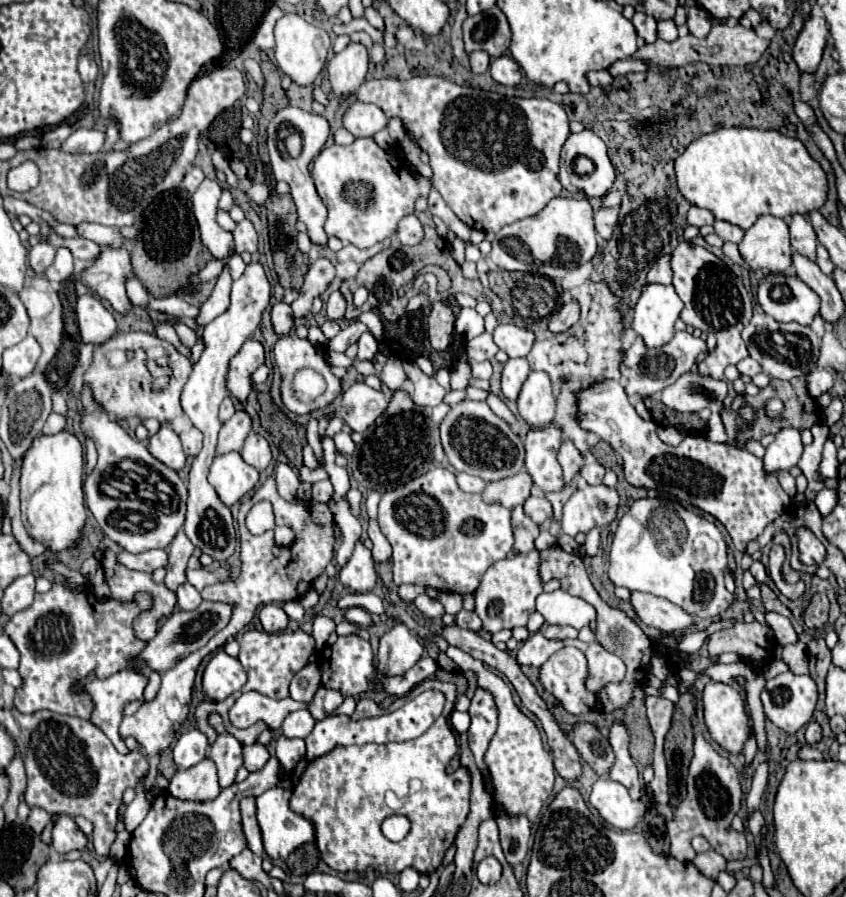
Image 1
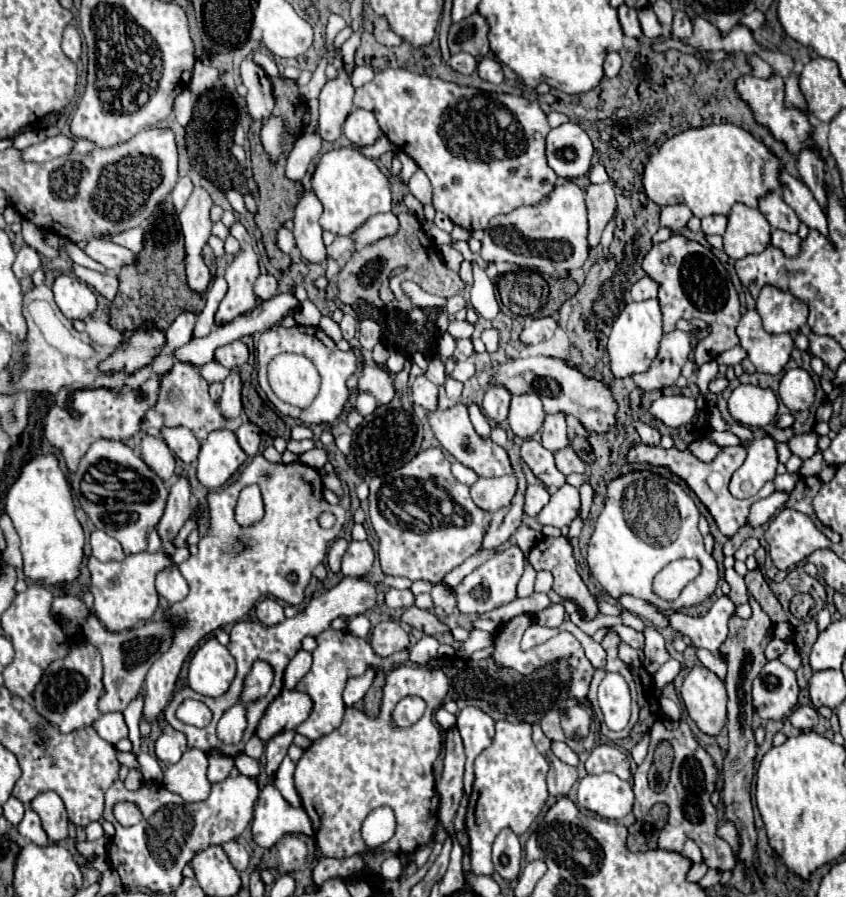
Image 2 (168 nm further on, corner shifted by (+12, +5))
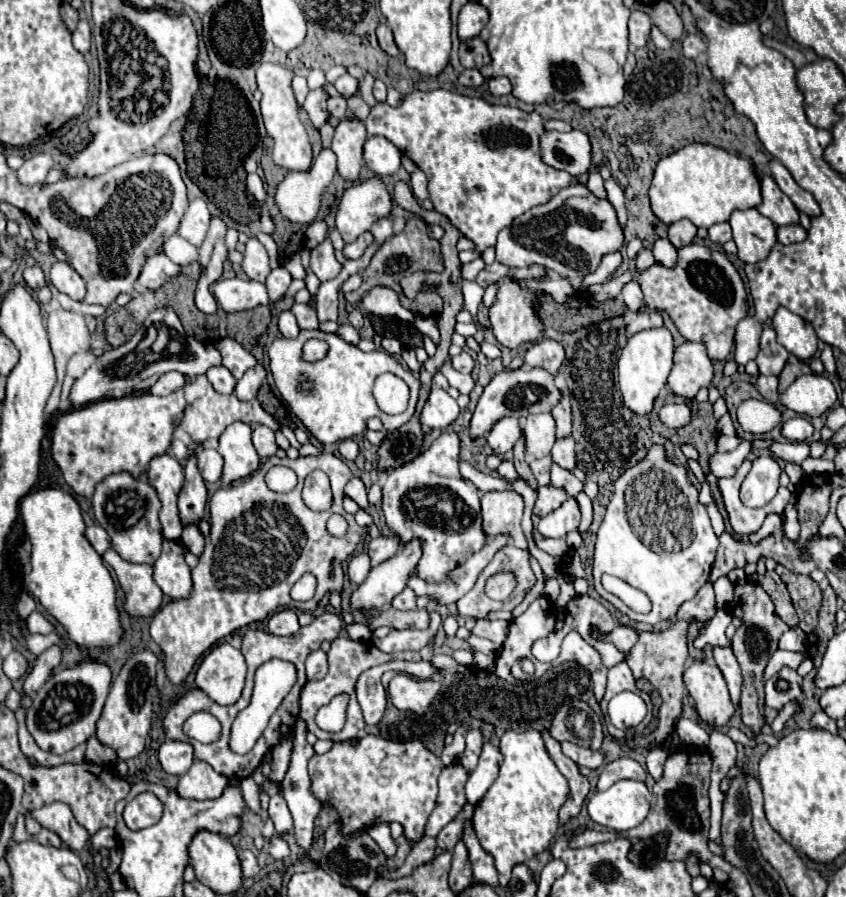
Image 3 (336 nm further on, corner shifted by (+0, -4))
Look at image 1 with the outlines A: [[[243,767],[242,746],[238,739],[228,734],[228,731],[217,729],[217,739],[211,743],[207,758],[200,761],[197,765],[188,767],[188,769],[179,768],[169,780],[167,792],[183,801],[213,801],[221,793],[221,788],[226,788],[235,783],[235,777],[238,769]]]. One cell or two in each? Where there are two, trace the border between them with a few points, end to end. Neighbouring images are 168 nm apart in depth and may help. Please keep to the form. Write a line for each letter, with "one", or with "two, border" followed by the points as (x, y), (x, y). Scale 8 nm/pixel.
A: two, border (207, 758), (215, 764), (220, 788)

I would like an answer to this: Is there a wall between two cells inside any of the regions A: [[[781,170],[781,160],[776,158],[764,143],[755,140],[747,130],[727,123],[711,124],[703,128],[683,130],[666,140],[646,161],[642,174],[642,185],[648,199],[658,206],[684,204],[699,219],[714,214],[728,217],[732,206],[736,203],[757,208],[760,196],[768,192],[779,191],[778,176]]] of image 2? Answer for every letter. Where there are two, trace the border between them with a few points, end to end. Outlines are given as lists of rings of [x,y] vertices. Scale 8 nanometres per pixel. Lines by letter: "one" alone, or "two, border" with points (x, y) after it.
A: one

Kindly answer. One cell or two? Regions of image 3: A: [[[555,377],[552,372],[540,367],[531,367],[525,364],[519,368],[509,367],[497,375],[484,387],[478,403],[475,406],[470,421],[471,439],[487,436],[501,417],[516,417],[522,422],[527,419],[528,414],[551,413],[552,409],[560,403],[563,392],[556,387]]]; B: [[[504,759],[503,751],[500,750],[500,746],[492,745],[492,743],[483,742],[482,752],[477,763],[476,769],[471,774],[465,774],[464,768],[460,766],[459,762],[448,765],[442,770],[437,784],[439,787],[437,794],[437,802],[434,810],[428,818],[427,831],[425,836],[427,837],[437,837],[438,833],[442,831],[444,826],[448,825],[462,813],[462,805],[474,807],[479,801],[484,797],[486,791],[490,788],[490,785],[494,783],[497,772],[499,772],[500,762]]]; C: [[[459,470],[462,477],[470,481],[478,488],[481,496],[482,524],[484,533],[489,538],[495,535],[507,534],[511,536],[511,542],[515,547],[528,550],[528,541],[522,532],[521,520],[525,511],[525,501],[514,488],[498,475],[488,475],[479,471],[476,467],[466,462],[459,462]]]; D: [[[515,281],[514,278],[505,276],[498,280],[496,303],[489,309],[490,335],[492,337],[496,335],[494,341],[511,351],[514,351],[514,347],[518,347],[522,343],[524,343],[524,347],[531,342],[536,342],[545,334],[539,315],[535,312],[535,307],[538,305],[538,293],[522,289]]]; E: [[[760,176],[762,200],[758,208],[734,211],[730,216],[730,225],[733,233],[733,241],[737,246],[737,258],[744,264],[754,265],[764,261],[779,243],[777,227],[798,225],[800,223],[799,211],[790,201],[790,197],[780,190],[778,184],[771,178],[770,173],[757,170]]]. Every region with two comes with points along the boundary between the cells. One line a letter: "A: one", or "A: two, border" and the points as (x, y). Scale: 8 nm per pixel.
A: one
B: two, border (469, 774), (464, 784), (464, 795), (467, 804)
C: two, border (511, 488), (489, 490), (480, 493)
D: one
E: two, border (758, 208), (766, 217), (776, 227)

